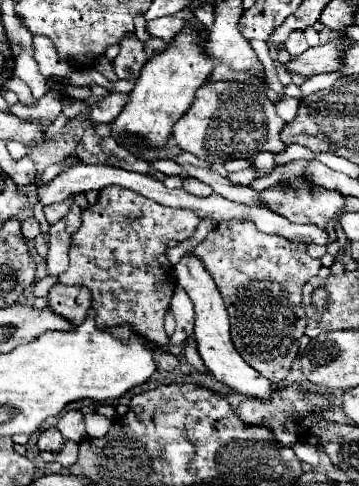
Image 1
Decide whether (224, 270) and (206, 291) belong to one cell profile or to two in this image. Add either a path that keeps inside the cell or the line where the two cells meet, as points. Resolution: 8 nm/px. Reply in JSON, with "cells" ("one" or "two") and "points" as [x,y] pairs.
{"cells":"two","points":[[192,253],[193,256],[199,258],[200,263],[203,263],[204,269],[213,277],[225,301],[228,314]]}

